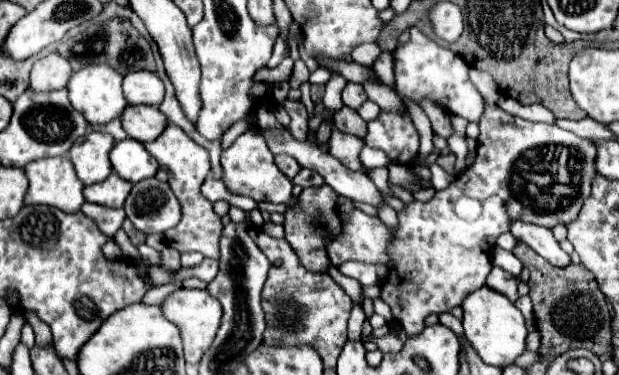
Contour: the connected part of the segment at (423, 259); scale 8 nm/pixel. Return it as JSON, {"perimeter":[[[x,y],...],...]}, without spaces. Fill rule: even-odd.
{"perimeter":[[[470,68],[470,80],[478,88],[478,92],[488,100],[488,108],[478,122],[480,138],[478,138],[478,156],[470,168],[466,168],[456,180],[434,194],[430,202],[410,202],[398,212],[396,228],[390,228],[380,218],[368,216],[362,210],[352,210],[348,216],[340,218],[340,234],[326,242],[326,252],[330,262],[338,268],[348,260],[364,262],[364,264],[384,264],[388,268],[386,282],[380,284],[380,298],[392,308],[394,320],[404,328],[406,336],[418,336],[424,329],[424,318],[432,312],[450,312],[454,306],[460,306],[466,294],[480,288],[486,282],[486,276],[492,269],[488,250],[494,246],[496,236],[510,230],[510,220],[532,222],[538,226],[552,228],[556,224],[568,224],[572,218],[578,216],[582,202],[590,196],[590,182],[596,176],[596,148],[592,142],[578,138],[572,132],[566,132],[554,124],[540,124],[528,122],[518,116],[504,112],[498,106],[500,90],[488,72],[480,72]],[[460,196],[472,196],[482,202],[482,216],[476,222],[464,222],[454,214],[454,202]]]}

